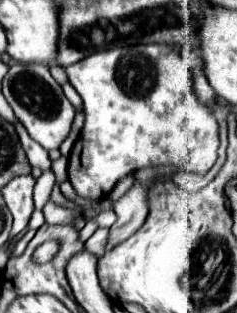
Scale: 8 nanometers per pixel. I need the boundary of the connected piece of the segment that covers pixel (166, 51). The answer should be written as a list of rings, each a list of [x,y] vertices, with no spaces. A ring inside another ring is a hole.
[[[177,46],[111,48],[69,66],[67,76],[85,106],[85,124],[69,154],[67,170],[77,196],[99,202],[123,176],[149,166],[175,164],[193,174],[207,174],[215,164],[219,124],[213,108],[199,102],[193,72]]]

